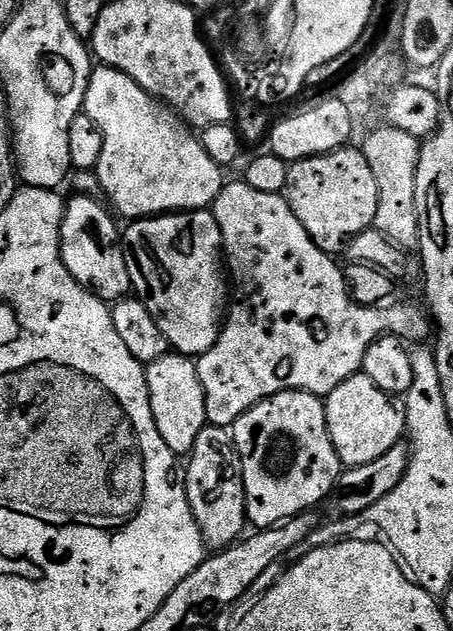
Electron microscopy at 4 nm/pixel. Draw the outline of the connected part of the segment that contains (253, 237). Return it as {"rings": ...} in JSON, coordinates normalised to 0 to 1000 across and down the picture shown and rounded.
{"rings":[[[528,285],[528,288],[503,287],[494,293],[492,303],[479,311],[470,338],[479,355],[488,361],[497,422],[506,429],[508,445],[510,441],[519,445],[519,460],[514,453],[519,480],[512,485],[508,480],[506,490],[499,493],[497,509],[490,512],[483,526],[483,537],[475,540],[470,552],[461,552],[461,558],[437,563],[435,567],[439,594],[444,596],[444,615],[453,621],[453,653],[464,674],[494,678],[517,677],[519,667],[541,651],[558,648],[570,637],[583,637],[585,632],[600,631],[603,626],[618,624],[625,618],[669,618],[678,624],[702,624],[706,628],[731,624],[755,605],[770,602],[781,593],[799,588],[806,558],[815,552],[815,545],[823,545],[834,536],[863,531],[874,536],[905,539],[905,536],[934,536],[940,532],[943,517],[947,523],[947,510],[932,490],[925,493],[916,485],[872,485],[874,482],[857,483],[852,488],[792,485],[788,480],[777,479],[775,464],[766,460],[766,445],[757,442],[759,423],[755,420],[746,422],[731,410],[737,407],[724,398],[709,395],[682,374],[682,368],[673,368],[664,349],[656,349],[647,330],[638,330],[638,323],[625,307],[567,304],[567,298],[547,295],[543,287],[536,285]]]}

